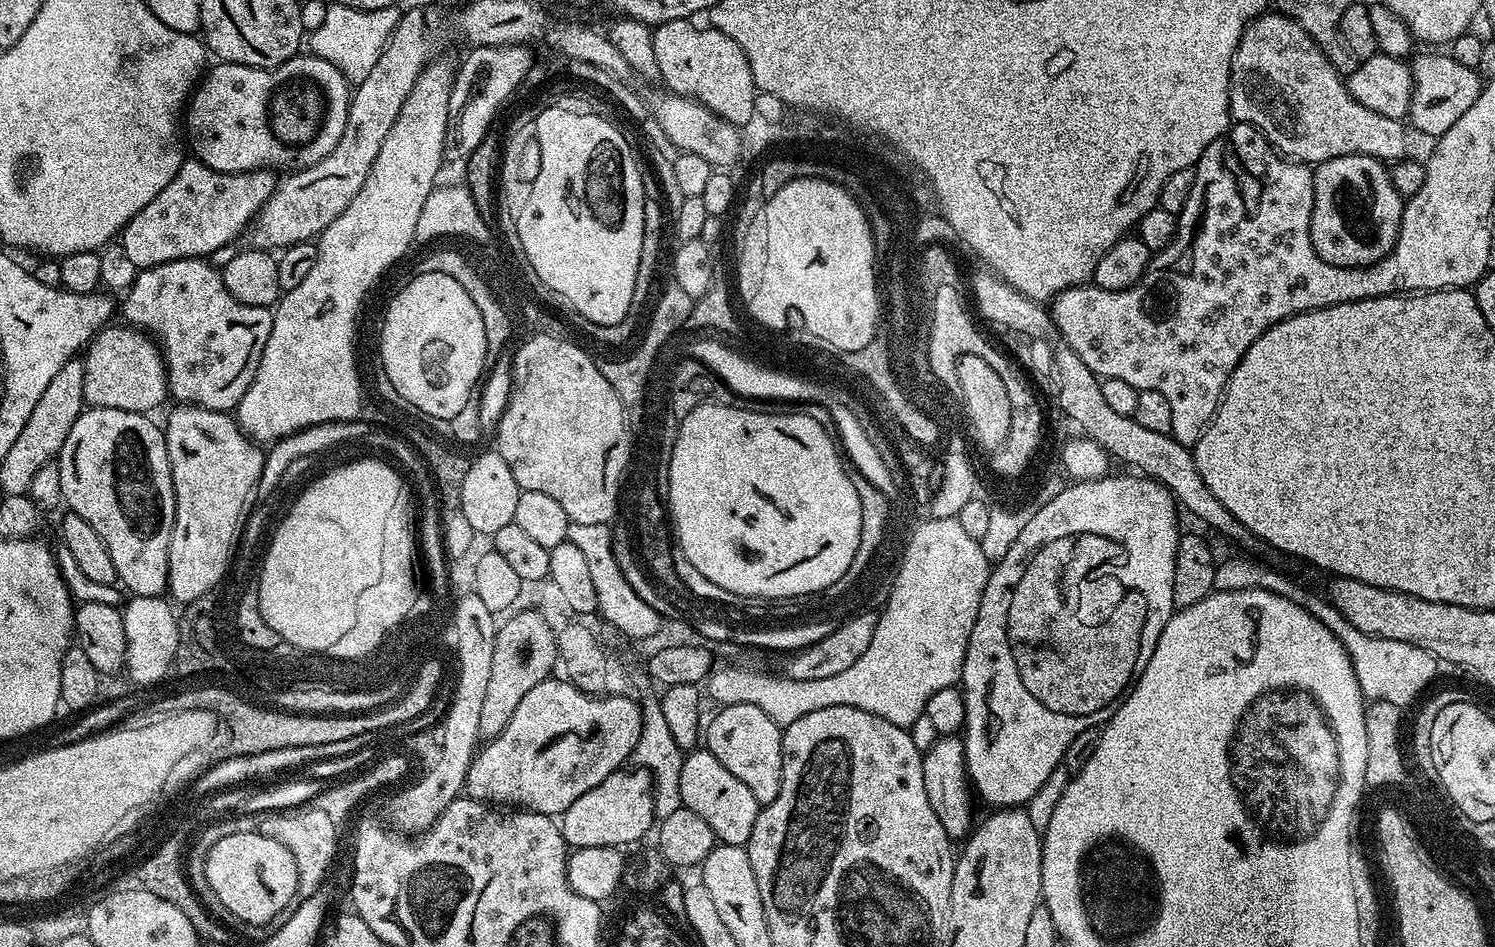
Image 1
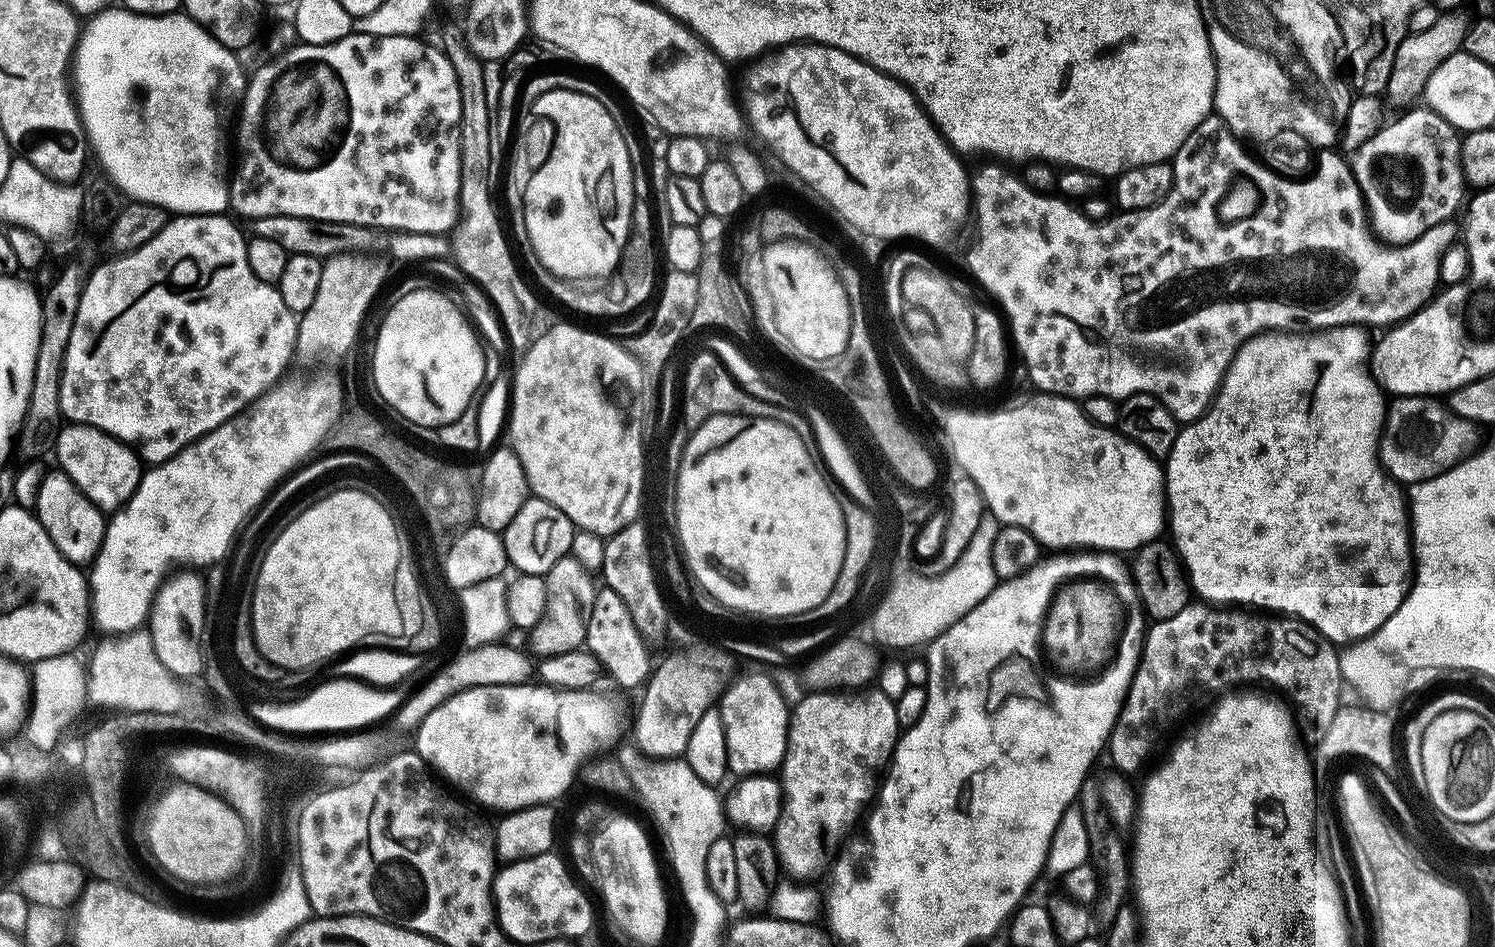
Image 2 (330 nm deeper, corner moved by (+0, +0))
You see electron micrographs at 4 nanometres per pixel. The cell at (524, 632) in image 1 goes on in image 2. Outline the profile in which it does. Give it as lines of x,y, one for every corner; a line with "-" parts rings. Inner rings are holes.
571,554
564,556
544,576
546,582
546,610
542,618
530,629
532,636
528,644
532,647
531,655
536,658
566,654
579,649
585,643
586,606
592,605
596,597
597,585
592,584
593,576
581,567

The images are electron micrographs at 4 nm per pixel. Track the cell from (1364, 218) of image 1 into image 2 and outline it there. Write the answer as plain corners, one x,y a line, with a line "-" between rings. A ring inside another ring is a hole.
1416,106
1405,112
1408,113
1398,117
1393,124
1392,121
1385,123
1378,134
1367,140
1350,160
1352,173
1364,197
1371,231
1388,246
1410,244
1426,234
1428,228
1451,221
1452,215
1459,208
1461,211
1466,200
1466,181
1460,165
1461,133
1427,106

